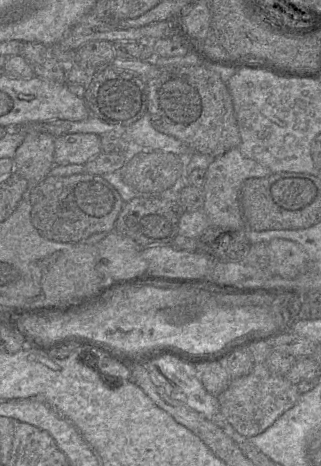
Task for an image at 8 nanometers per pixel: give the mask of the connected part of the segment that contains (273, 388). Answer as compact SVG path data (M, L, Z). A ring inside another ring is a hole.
M259 364L255 365L248 375L232 379L217 398L225 420L239 434L252 437L271 426L296 404L300 396L297 385L291 383L285 376L272 374L265 364Z

